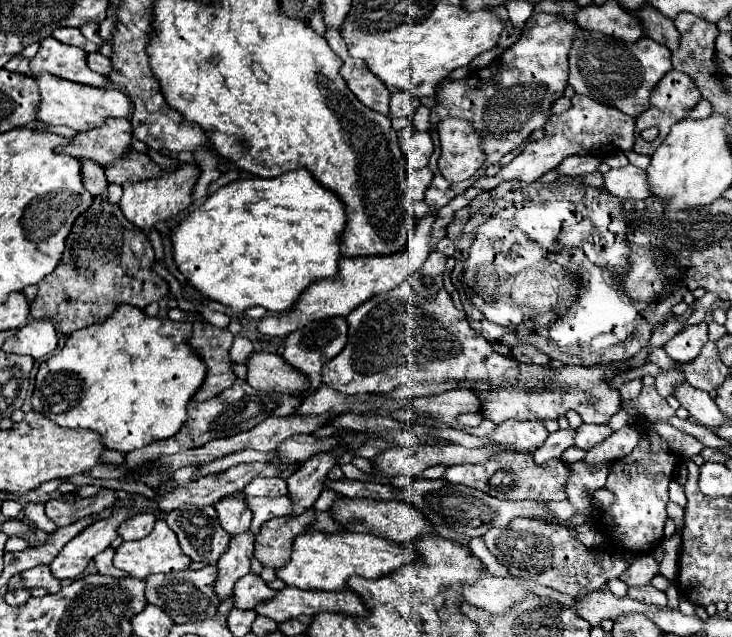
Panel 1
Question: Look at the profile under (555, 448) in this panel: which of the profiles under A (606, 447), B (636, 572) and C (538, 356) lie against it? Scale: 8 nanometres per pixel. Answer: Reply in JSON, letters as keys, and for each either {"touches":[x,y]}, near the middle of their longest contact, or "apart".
{"A":"apart","B":"apart","C":"apart"}

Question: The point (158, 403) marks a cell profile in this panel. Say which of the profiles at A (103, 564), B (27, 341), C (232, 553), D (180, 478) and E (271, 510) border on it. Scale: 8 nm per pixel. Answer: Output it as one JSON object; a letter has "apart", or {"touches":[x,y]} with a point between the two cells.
{"A":"apart","B":{"touches":[51,353]},"C":"apart","D":"apart","E":"apart"}

